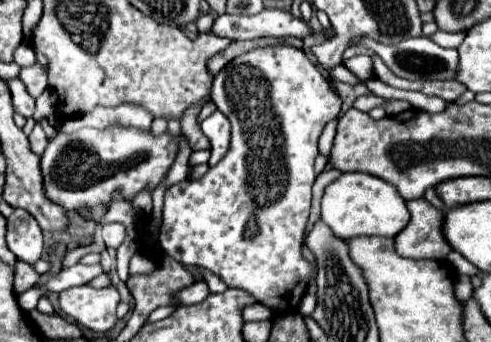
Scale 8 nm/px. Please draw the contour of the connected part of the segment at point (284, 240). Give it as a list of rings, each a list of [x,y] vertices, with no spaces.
[[[273,45],[273,47],[259,47],[255,51],[247,51],[243,55],[239,55],[237,59],[233,59],[231,63],[227,63],[227,67],[223,67],[223,71],[219,71],[213,77],[213,87],[211,87],[211,101],[217,105],[217,109],[231,121],[231,143],[229,143],[229,151],[225,153],[225,157],[211,167],[201,179],[193,181],[193,179],[185,179],[177,185],[171,185],[165,191],[165,205],[163,205],[163,223],[161,223],[161,235],[159,235],[159,245],[163,245],[163,251],[173,257],[175,261],[193,261],[189,265],[201,265],[209,271],[213,271],[217,277],[221,277],[221,281],[227,287],[237,287],[247,291],[257,303],[269,307],[275,315],[283,315],[283,313],[291,313],[295,311],[295,307],[299,305],[301,297],[307,291],[309,281],[315,275],[315,267],[303,257],[301,247],[303,247],[303,237],[305,237],[305,225],[309,219],[309,209],[311,209],[311,185],[315,181],[315,171],[313,171],[313,161],[317,157],[317,139],[323,131],[323,127],[341,111],[341,99],[329,89],[327,79],[321,75],[321,71],[307,59],[307,55],[303,53],[303,49],[295,49],[289,45]]]

